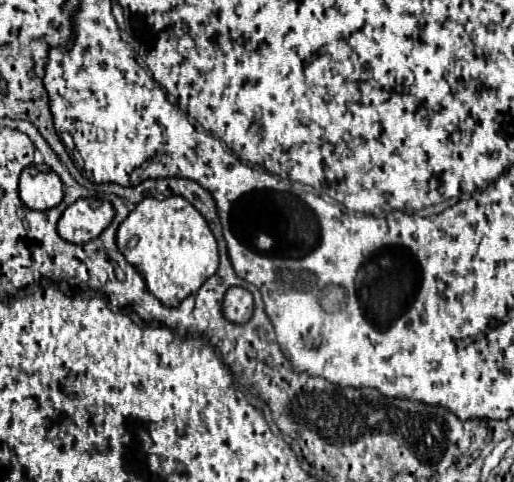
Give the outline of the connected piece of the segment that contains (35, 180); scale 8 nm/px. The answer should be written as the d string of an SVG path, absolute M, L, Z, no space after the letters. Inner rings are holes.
M27 166L19 178L19 198L31 210L55 208L63 200L63 182L45 166L35 166L33 172Z

